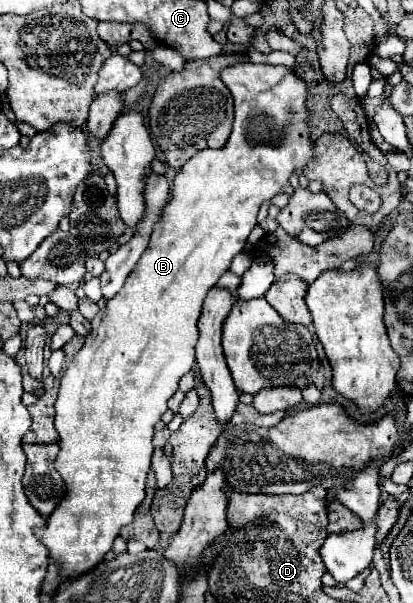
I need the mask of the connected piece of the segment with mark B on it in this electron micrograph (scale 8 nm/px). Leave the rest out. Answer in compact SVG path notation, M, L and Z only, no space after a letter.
M240 62L240 64L228 66L228 68L222 70L220 78L222 78L222 82L226 84L226 88L230 90L230 94L234 98L234 126L232 126L232 134L230 134L226 146L220 148L220 150L206 148L206 150L196 152L176 172L176 176L172 180L172 186L170 186L170 200L164 206L160 220L154 224L148 248L144 250L144 254L138 260L136 268L126 278L126 284L122 286L122 290L112 300L108 300L106 312L98 312L98 316L92 320L92 332L86 336L84 346L76 352L74 360L68 364L68 368L66 368L66 372L64 372L64 376L60 380L60 390L58 390L58 398L56 398L56 430L60 434L60 452L58 452L58 458L56 458L56 470L58 470L58 474L66 482L66 498L58 504L54 514L48 516L46 528L38 530L38 538L48 546L50 558L56 560L62 566L66 578L72 578L76 574L84 574L84 570L90 570L98 562L102 562L104 554L112 548L112 542L118 536L120 528L124 524L132 522L134 510L144 500L146 474L150 470L150 458L152 458L152 450L154 450L154 446L152 446L154 424L168 410L166 402L178 390L180 378L194 368L194 346L196 346L196 340L198 340L196 322L198 322L198 318L202 314L202 302L204 302L208 290L230 268L232 258L244 250L246 238L252 232L252 228L256 226L256 214L258 214L260 206L264 202L270 202L276 194L282 194L284 186L290 180L290 176L292 174L302 174L304 166L308 166L310 162L316 160L316 156L314 156L314 138L310 136L310 128L308 128L308 118L310 118L310 110L306 106L308 104L308 88L306 88L306 82L302 82L302 78L296 78L296 74L290 68L286 68L286 66L254 64L254 62L246 62L246 64Z

